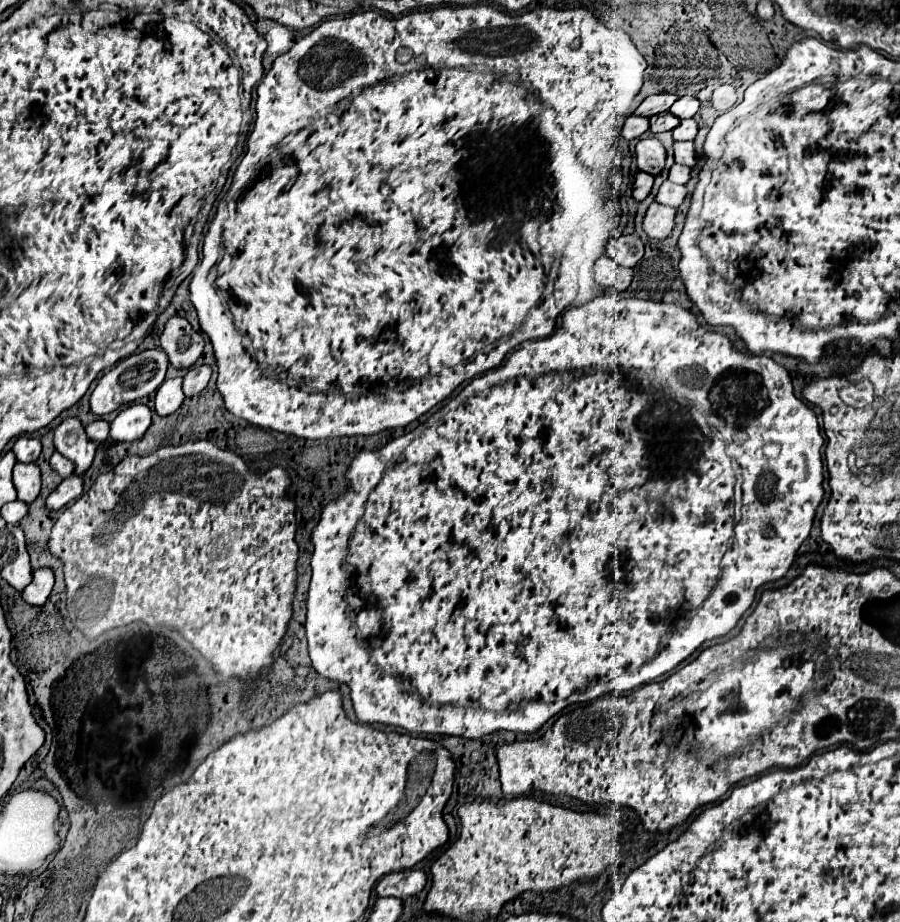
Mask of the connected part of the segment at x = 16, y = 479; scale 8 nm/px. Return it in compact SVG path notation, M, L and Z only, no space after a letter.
M17 463L13 469L13 483L17 489L17 499L23 503L33 503L41 489L41 471L35 463Z

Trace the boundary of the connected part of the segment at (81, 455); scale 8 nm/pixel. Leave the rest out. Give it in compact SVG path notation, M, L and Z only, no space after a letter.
M71 417L55 429L55 449L69 461L73 461L75 475L83 475L93 463L97 443L89 441L79 419Z

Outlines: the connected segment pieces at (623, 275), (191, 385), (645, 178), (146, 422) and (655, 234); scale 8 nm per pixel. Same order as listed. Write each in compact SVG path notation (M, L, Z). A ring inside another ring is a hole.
M601 255L595 261L595 281L601 287L621 293L621 291L625 291L631 285L631 279L633 279L633 269L617 265L607 255Z
M193 365L187 371L187 375L183 377L183 393L187 397L193 397L193 395L201 393L207 387L209 377L211 377L211 367L207 367L207 365Z
M639 171L639 173L637 173L637 179L635 179L635 185L633 185L633 197L635 197L637 201L643 201L643 199L651 193L653 181L655 181L653 175Z
M135 403L121 409L119 415L111 421L109 437L115 441L135 441L143 437L149 425L151 425L151 409L147 405Z
M653 203L643 219L643 229L651 239L667 239L675 227L675 207L667 207L661 203Z

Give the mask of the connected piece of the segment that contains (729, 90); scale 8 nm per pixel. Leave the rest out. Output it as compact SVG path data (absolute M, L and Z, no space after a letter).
M721 85L713 91L713 97L711 97L711 105L717 109L717 111L727 111L735 105L737 101L737 95L735 95L735 87L733 85Z

